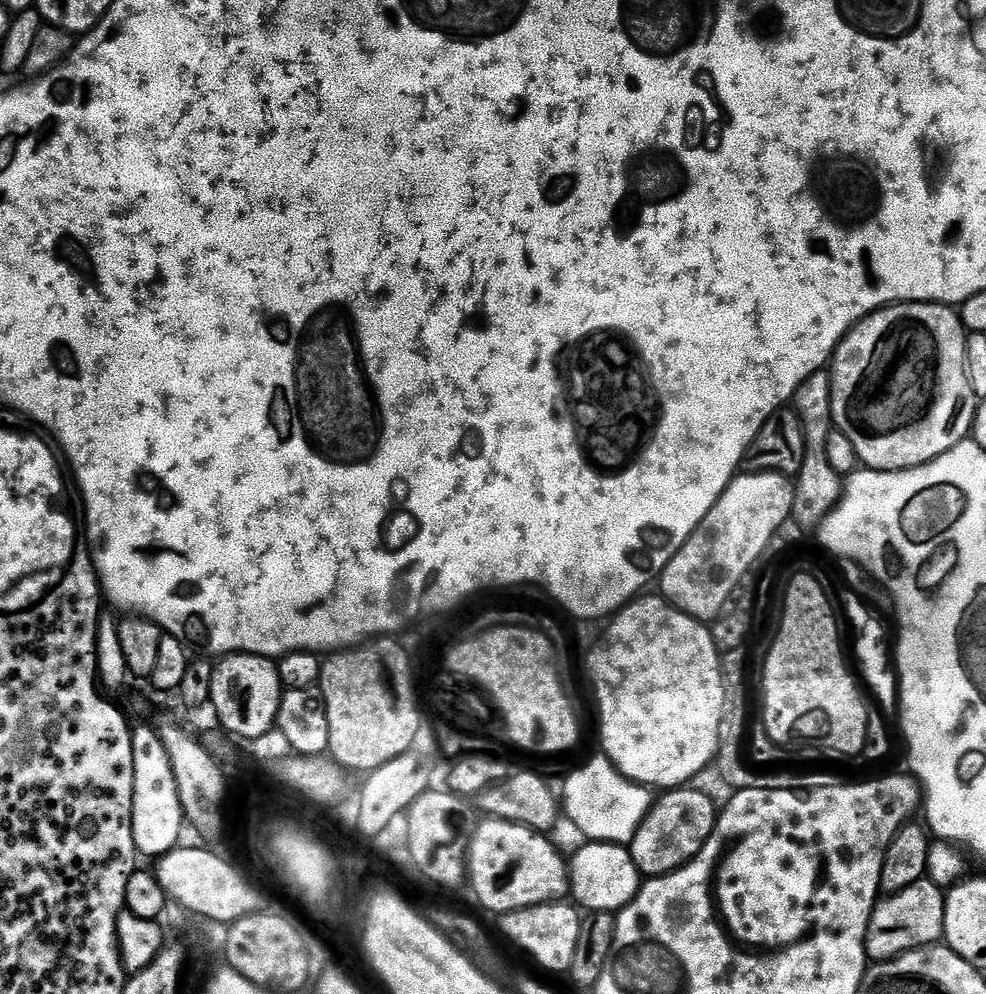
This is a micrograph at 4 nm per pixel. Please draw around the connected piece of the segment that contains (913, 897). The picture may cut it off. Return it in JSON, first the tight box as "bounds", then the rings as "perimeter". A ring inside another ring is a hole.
{"bounds":[864,878,944,961],"perimeter":[[[927,878],[906,890],[885,895],[872,911],[864,939],[869,961],[894,960],[903,952],[935,945],[944,934],[944,898],[940,887]]]}

